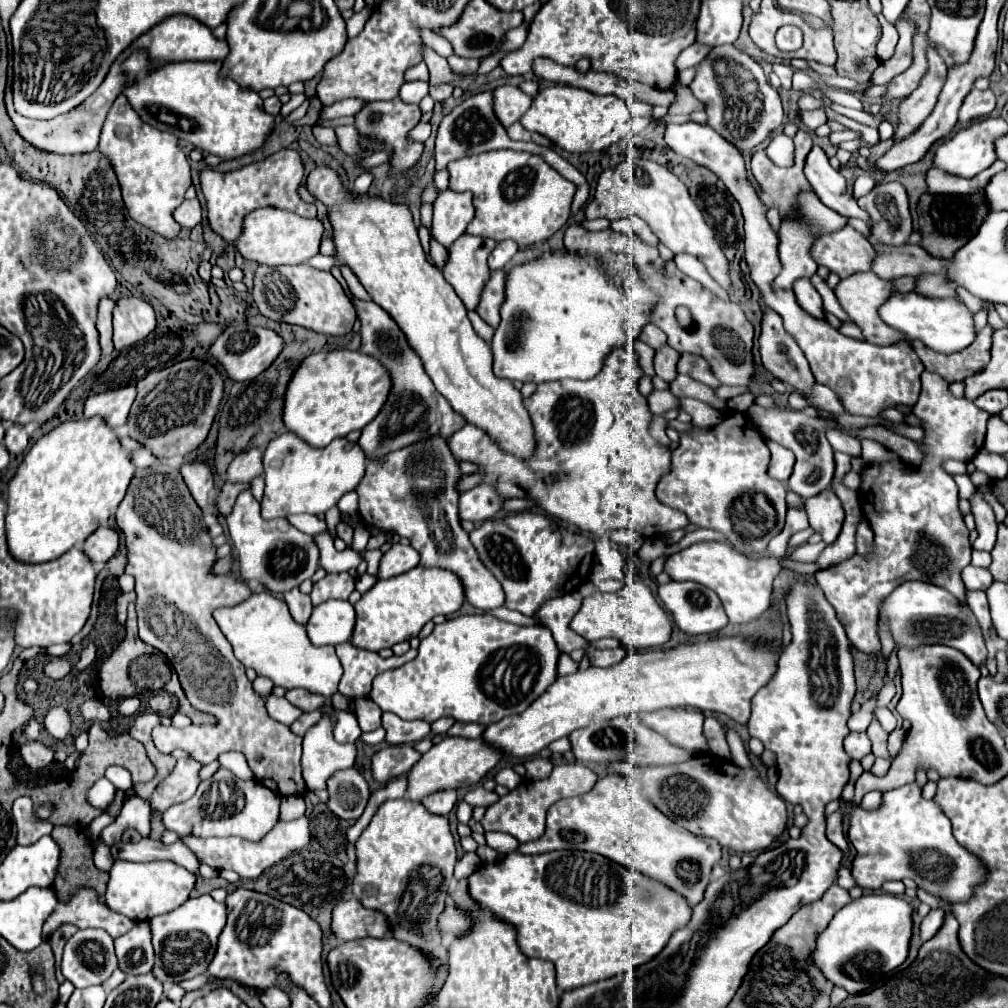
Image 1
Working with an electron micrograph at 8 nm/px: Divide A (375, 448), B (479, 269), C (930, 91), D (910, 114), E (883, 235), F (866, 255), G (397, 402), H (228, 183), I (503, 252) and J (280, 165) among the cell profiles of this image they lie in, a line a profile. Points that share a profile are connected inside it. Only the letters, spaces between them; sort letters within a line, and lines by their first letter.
A G
B
C D
E
F
H J
I

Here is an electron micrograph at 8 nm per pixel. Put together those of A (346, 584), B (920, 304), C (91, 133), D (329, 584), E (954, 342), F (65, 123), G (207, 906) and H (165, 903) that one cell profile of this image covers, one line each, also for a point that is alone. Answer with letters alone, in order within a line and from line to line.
A D
B E
C F
G
H

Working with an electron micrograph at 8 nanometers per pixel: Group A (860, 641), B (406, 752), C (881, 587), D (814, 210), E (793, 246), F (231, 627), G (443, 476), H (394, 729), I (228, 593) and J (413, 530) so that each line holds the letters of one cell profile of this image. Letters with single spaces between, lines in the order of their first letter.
A C
B
D E
F
G J
H
I

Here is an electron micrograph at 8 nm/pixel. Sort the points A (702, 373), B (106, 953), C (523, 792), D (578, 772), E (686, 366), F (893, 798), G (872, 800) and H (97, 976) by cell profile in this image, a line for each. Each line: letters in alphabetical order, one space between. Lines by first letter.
A E
B H
C D
F
G

